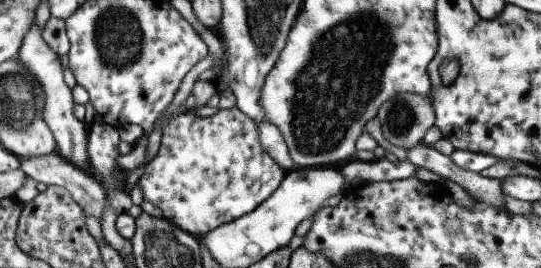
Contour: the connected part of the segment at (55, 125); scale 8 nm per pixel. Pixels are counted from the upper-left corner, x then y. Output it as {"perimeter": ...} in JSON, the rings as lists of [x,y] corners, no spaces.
{"perimeter":[[[35,19],[31,29],[27,31],[22,41],[22,46],[18,51],[19,63],[35,77],[35,83],[43,88],[43,115],[44,122],[47,123],[56,139],[57,151],[67,161],[74,163],[77,167],[84,169],[88,174],[95,175],[88,156],[88,125],[75,117],[74,99],[72,89],[64,81],[64,70],[60,55],[51,49],[42,38],[42,30],[36,24]]]}

